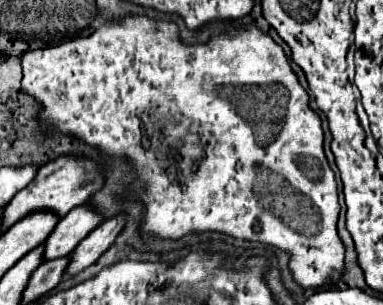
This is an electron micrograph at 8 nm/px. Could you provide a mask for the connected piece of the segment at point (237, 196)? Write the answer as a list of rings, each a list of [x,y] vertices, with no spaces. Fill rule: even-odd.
[[[126,17],[126,19],[122,19],[122,23],[102,25],[90,37],[78,37],[78,39],[66,41],[66,43],[56,45],[56,47],[26,51],[20,55],[20,65],[22,65],[22,73],[24,73],[24,79],[22,79],[24,91],[42,103],[40,119],[42,119],[44,127],[52,125],[56,131],[76,135],[82,141],[86,141],[88,145],[106,149],[106,153],[112,157],[129,158],[135,163],[137,179],[130,186],[129,196],[146,203],[146,217],[142,223],[144,233],[154,233],[160,237],[178,239],[190,231],[222,231],[222,233],[228,233],[228,235],[238,237],[238,239],[262,241],[262,243],[268,243],[268,245],[274,245],[278,249],[288,251],[290,253],[290,271],[294,273],[294,279],[306,289],[320,287],[328,279],[334,279],[334,281],[340,279],[340,275],[344,271],[344,245],[336,233],[336,223],[338,223],[338,213],[340,213],[338,191],[336,191],[338,185],[336,185],[334,171],[330,169],[326,155],[324,155],[324,147],[322,147],[324,133],[320,127],[320,117],[308,107],[308,93],[298,83],[298,77],[290,69],[282,47],[276,45],[272,37],[268,37],[260,29],[248,25],[248,27],[236,29],[232,33],[216,35],[206,45],[184,45],[178,39],[178,27],[170,21],[152,21],[148,17]],[[178,113],[182,113],[186,119],[192,121],[192,125],[188,127],[188,133],[198,135],[198,141],[202,143],[202,149],[204,149],[204,157],[196,163],[196,171],[190,177],[182,179],[182,183],[178,183],[176,173],[170,171],[174,163],[168,157],[168,145],[166,145],[168,141],[164,139],[162,129],[160,129],[160,121],[168,123]],[[143,124],[154,126],[154,131],[150,137],[144,137]]]

